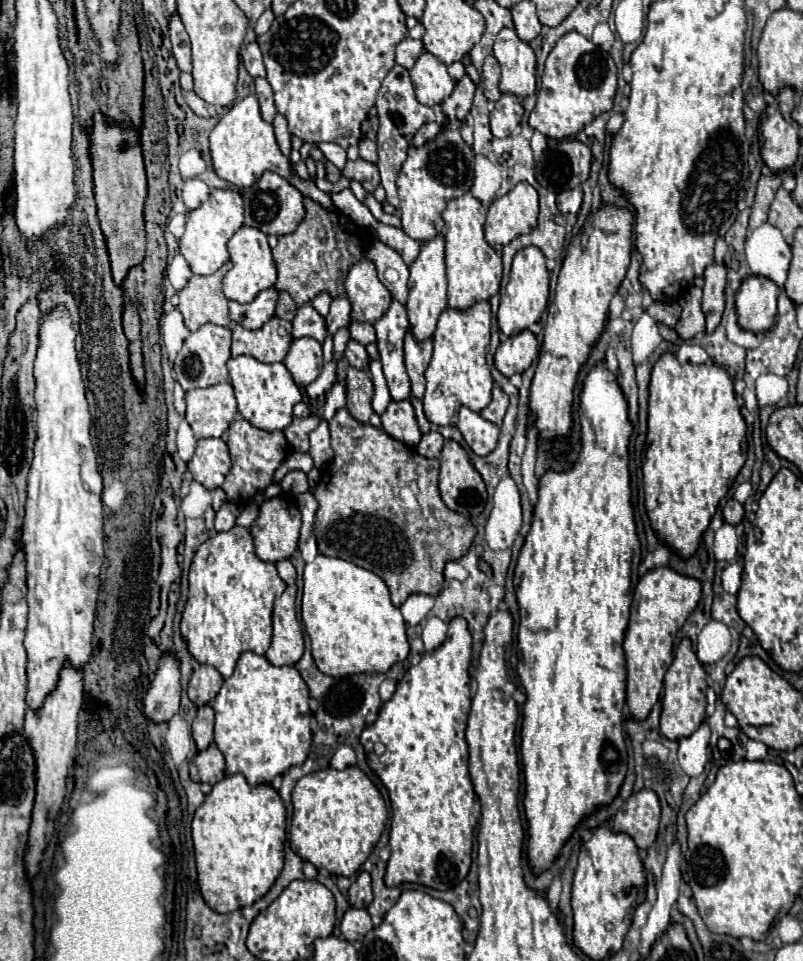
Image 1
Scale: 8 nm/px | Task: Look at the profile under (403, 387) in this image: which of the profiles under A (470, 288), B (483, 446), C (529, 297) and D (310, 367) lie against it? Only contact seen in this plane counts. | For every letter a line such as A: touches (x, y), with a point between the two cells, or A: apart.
A: apart
B: apart
C: apart
D: apart

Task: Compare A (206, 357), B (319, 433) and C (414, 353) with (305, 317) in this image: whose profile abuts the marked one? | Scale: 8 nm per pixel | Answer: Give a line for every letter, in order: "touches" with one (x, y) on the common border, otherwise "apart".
A: apart
B: apart
C: apart

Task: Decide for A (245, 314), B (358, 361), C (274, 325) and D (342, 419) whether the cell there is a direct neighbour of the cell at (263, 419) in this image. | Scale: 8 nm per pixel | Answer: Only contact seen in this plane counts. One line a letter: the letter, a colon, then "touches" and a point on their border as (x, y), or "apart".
A: apart
B: apart
C: touches (256, 358)
D: apart

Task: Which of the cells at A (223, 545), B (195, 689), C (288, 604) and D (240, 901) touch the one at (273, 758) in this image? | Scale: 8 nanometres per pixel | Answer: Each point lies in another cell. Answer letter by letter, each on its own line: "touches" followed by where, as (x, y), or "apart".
A: touches (239, 658)
B: touches (217, 692)
C: touches (274, 664)
D: touches (247, 780)

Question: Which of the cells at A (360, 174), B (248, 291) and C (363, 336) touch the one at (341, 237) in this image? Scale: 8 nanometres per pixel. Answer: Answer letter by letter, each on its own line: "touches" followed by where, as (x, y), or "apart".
A: apart
B: touches (275, 267)
C: apart

